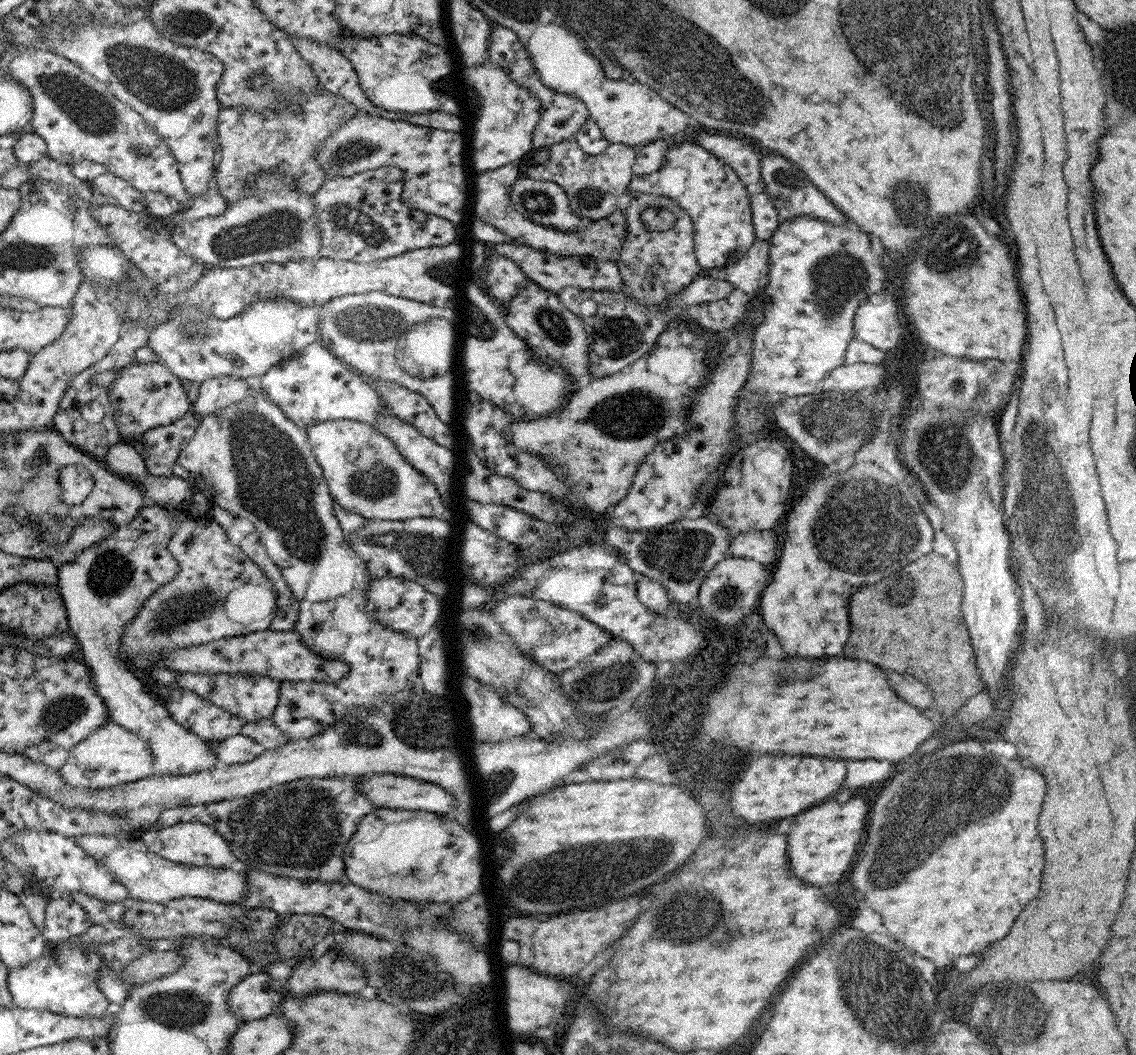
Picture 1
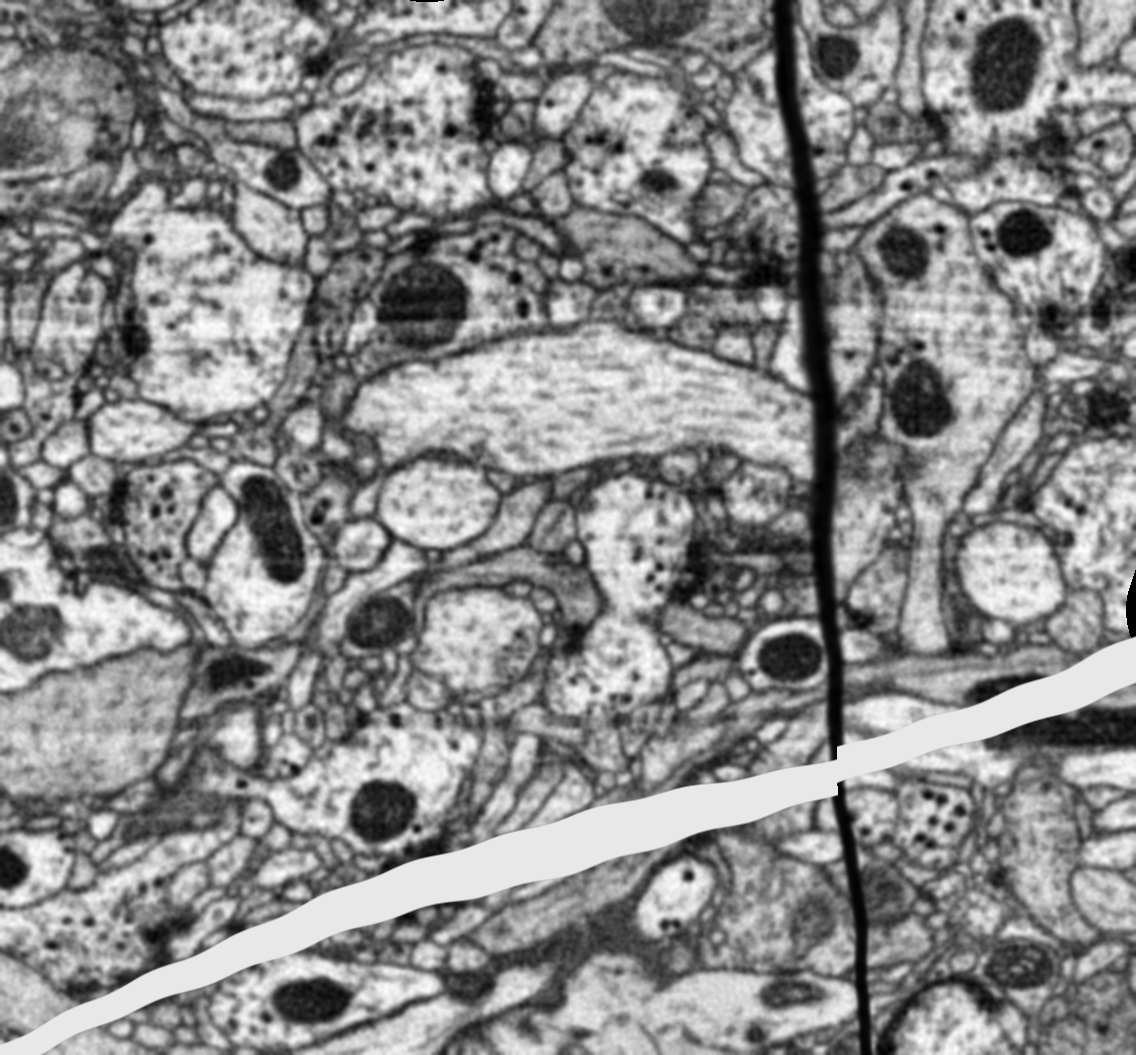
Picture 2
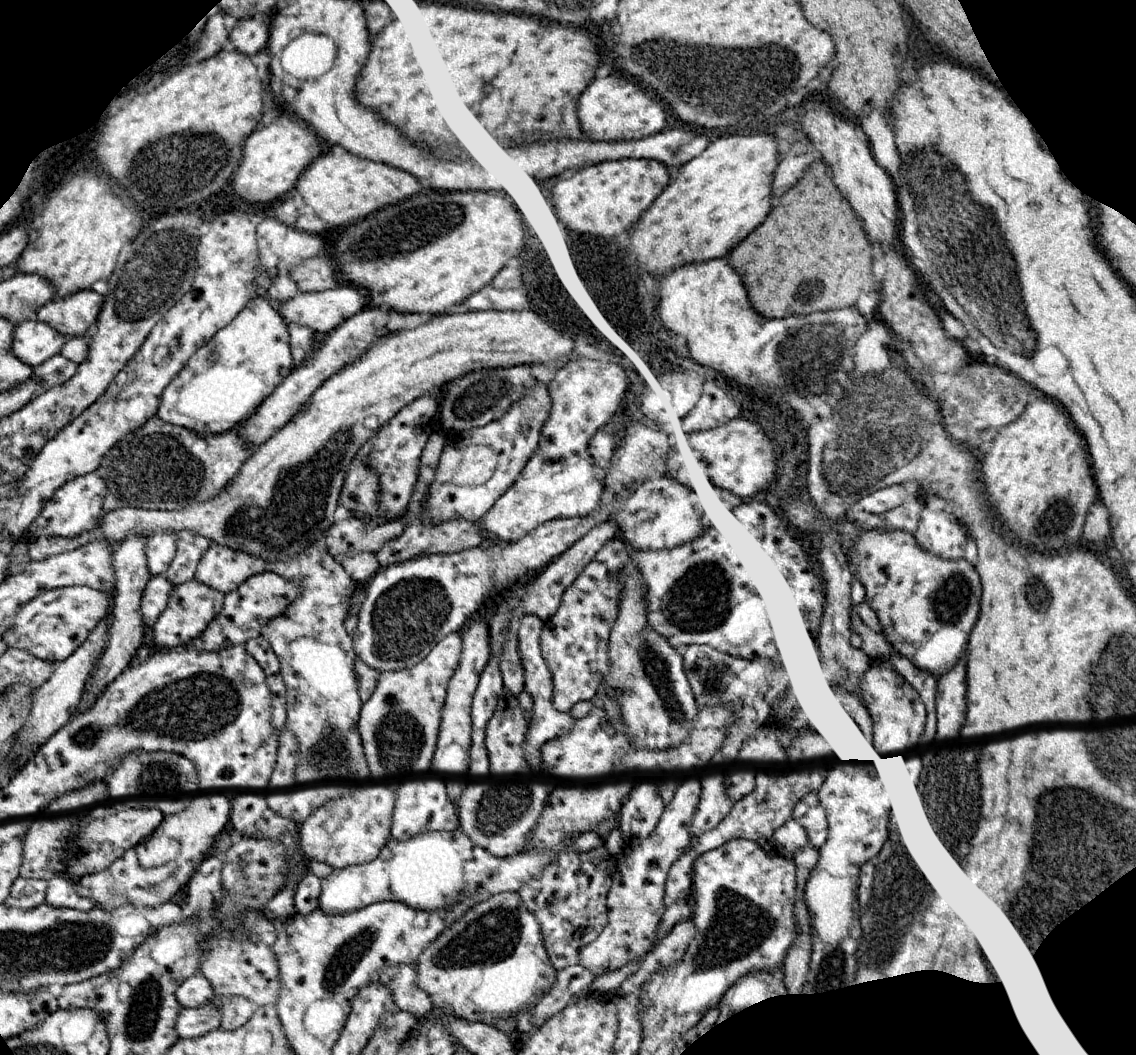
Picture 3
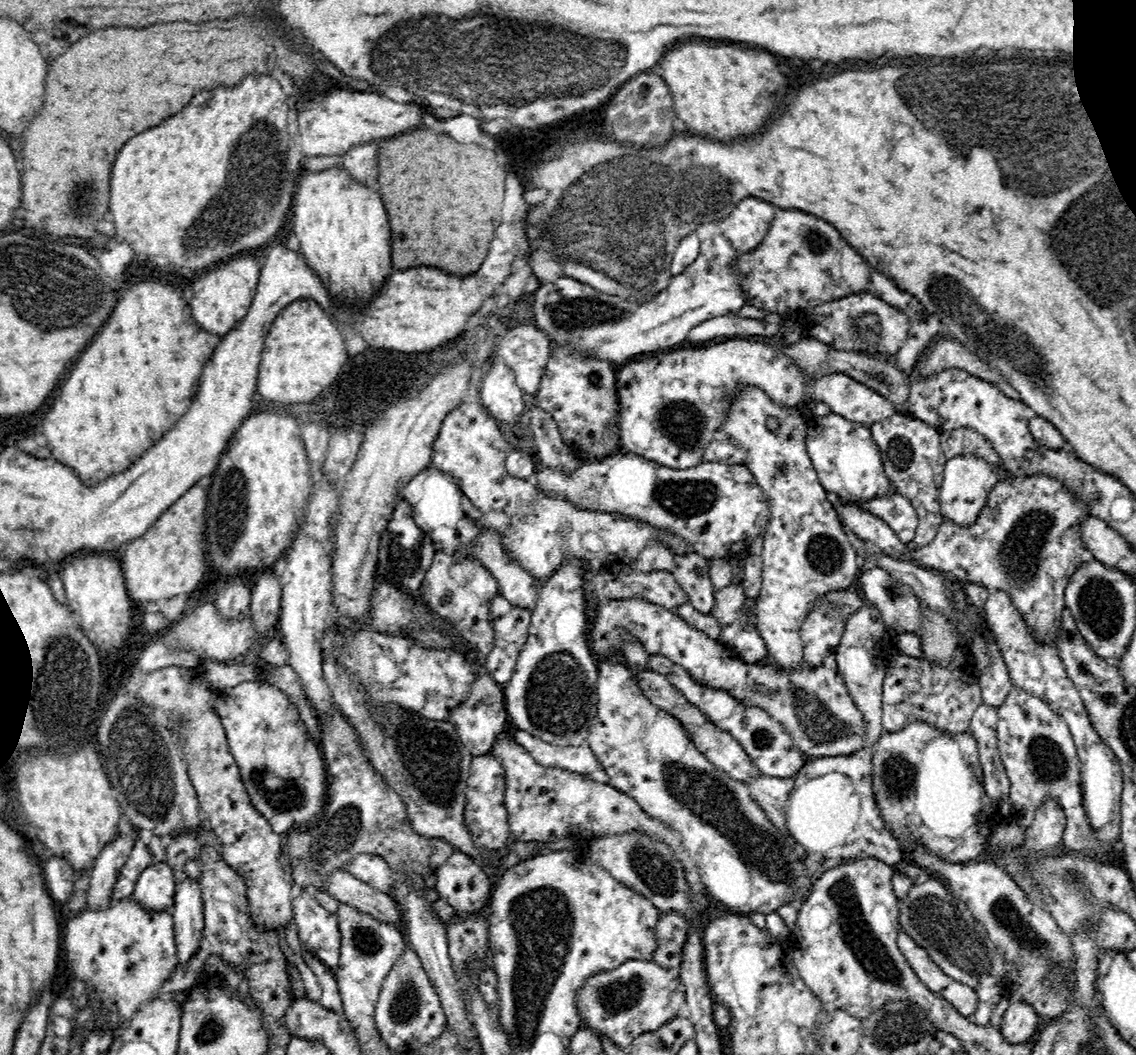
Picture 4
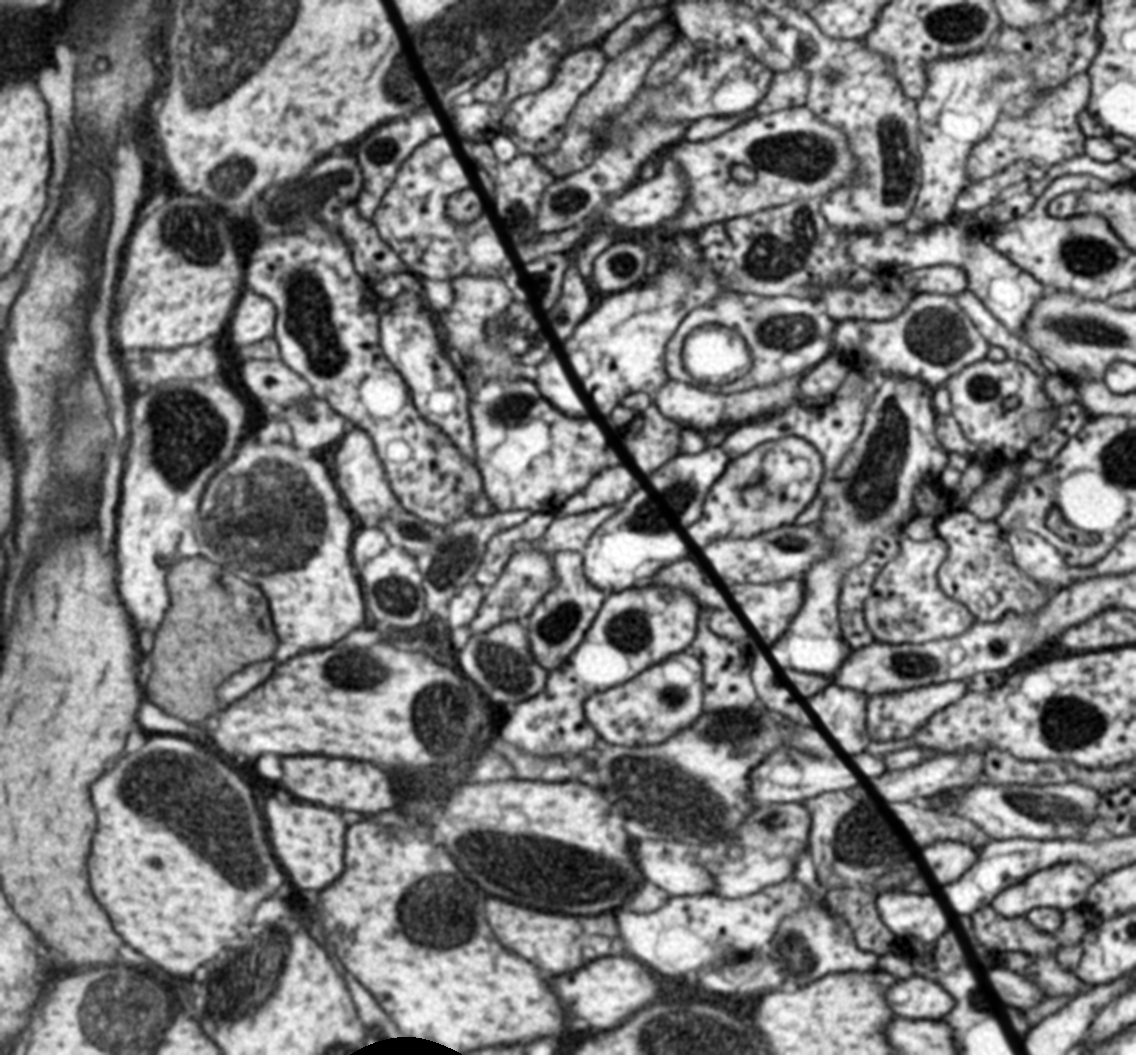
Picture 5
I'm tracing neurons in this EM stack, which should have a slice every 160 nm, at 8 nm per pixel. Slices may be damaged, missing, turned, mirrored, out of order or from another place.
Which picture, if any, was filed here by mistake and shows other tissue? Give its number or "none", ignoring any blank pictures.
2

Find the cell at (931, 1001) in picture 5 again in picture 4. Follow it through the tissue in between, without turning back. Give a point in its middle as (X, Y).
(156, 889)

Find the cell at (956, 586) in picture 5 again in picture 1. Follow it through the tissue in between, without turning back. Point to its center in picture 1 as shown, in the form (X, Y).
(104, 586)

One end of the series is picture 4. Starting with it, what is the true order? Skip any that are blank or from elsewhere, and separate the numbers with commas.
4, 3, 1, 5

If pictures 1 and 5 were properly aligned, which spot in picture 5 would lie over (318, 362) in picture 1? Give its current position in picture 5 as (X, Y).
(826, 369)

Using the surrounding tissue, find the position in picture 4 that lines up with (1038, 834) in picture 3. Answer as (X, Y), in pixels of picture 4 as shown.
(1073, 273)

